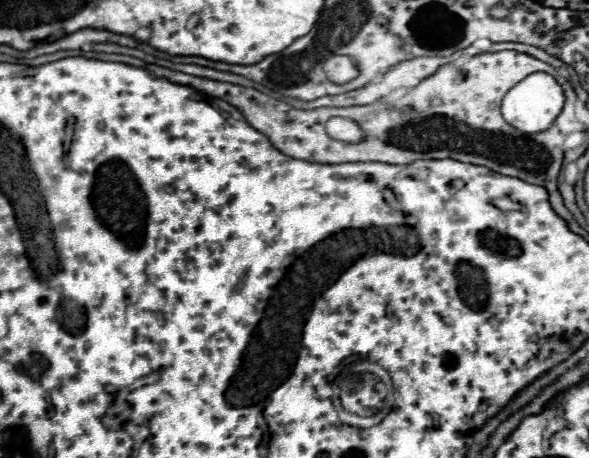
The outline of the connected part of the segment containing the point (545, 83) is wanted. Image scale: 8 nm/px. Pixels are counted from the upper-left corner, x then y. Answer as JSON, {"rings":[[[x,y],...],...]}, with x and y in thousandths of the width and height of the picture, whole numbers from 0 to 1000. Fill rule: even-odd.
{"rings":[[[907,157],[893,166],[886,179],[879,179],[852,218],[852,253],[862,271],[879,279],[890,293],[910,293],[944,262],[944,253],[954,245],[958,231],[958,201],[954,188],[927,157]]]}

